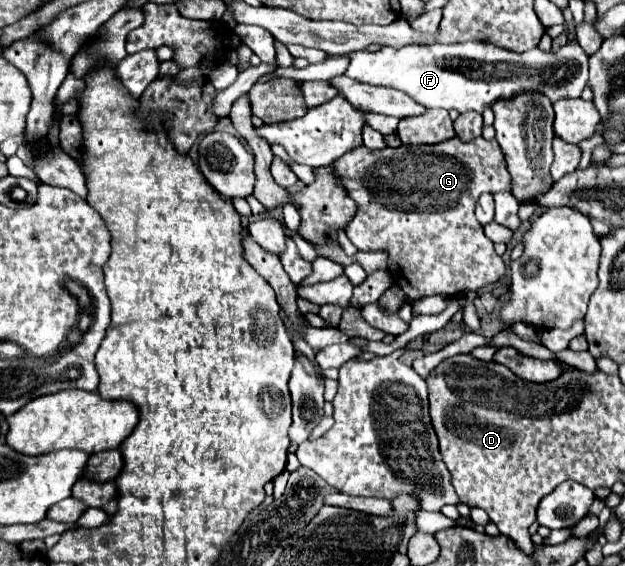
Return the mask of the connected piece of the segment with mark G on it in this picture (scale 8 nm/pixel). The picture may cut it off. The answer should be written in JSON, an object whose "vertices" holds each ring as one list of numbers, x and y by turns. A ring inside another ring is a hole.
{"vertices":[[457,136,451,138,451,140,445,140,445,142,439,142,439,144,425,144,425,146,415,146,415,144,401,144,399,148,381,148,381,150,369,150,365,144,349,150,347,154,343,154,339,160,335,160,333,164,333,170,335,170,335,176,337,176,337,184,355,200,357,204,357,212,355,216,351,218,351,222,347,224,345,232,349,236,349,240,355,244,357,250,387,250,391,254,391,262,395,266,395,274,393,274,393,282,403,288,405,292,405,298,407,302,413,302,413,300,419,300,423,296,433,296,433,294,449,294,449,296,455,296,455,294,461,294,465,288,467,290,477,290,477,288,483,288,487,284,493,284,497,282,503,274,505,274,505,264,501,260,499,254,495,254,495,248,493,248,493,242,483,234,483,226,479,226,477,218,475,218,475,204,479,200,479,196,483,192,489,192,489,194,497,194,497,192,511,192,511,174,507,170,507,160,503,158,503,152,497,144,497,140,485,140,483,136,479,138,473,138,471,142,463,142,459,140]]}

